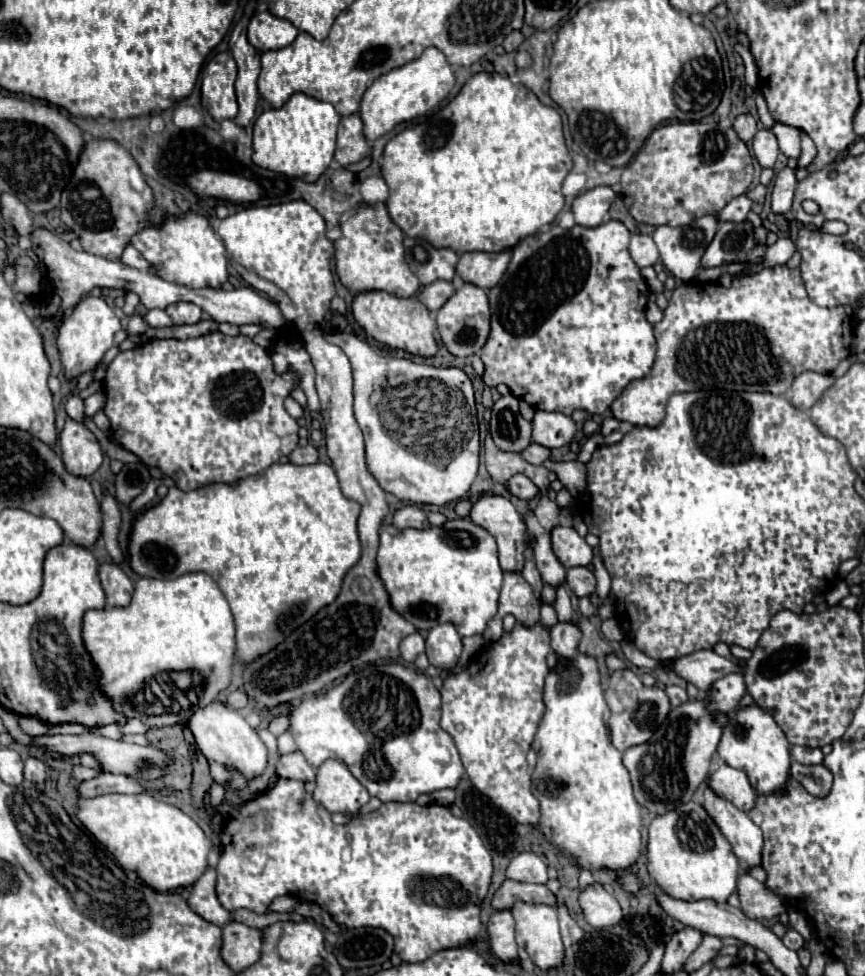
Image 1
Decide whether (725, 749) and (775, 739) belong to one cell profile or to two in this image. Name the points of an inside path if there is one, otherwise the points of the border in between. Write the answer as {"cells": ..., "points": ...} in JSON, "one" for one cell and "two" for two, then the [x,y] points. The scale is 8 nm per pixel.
{"cells":"one","points":[[758,753],[774,738]]}

